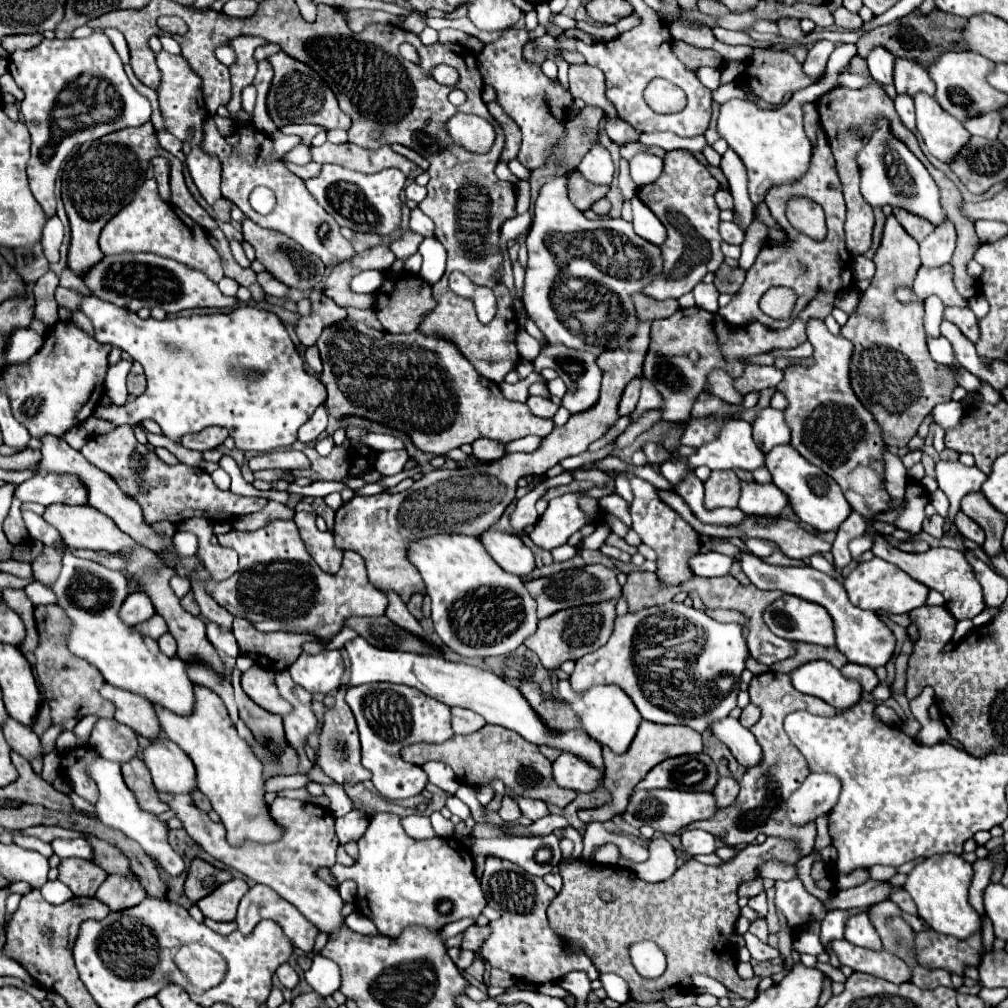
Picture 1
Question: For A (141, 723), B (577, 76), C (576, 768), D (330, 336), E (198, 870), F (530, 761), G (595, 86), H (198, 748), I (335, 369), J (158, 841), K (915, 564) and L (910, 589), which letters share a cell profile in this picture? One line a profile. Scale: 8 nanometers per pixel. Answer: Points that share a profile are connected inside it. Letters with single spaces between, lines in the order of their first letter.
A
B G
C
D I
E
F
H
J
K
L

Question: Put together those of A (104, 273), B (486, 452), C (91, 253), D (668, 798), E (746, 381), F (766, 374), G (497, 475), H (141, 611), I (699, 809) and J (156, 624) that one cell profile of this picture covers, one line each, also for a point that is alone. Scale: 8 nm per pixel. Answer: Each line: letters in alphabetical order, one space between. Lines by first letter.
A
B
C
D I
E F
G
H
J

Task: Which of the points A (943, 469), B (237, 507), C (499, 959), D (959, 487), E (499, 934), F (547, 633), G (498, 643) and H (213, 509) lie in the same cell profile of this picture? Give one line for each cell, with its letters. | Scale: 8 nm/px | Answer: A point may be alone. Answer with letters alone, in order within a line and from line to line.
A D
B H
C E
F
G

